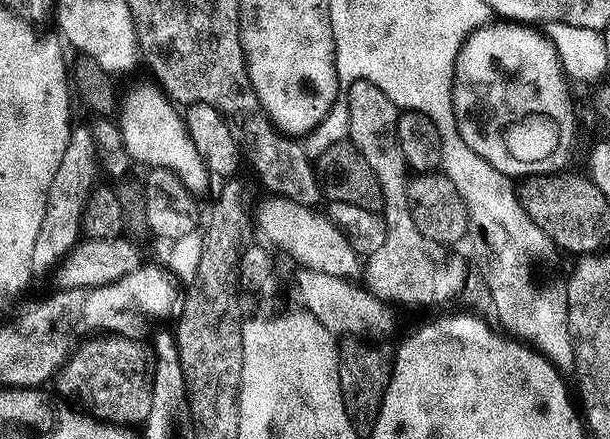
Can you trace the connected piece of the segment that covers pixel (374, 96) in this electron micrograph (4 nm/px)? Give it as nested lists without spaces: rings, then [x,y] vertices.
[[[353,82],[347,87],[350,128],[348,138],[366,156],[366,164],[374,168],[384,197],[384,223],[386,241],[378,252],[367,255],[362,278],[371,293],[385,299],[397,298],[400,302],[414,302],[418,306],[434,306],[464,290],[468,278],[468,266],[456,254],[448,254],[447,245],[435,242],[414,224],[412,210],[408,206],[406,163],[398,144],[396,119],[398,108],[382,92],[369,82]]]

